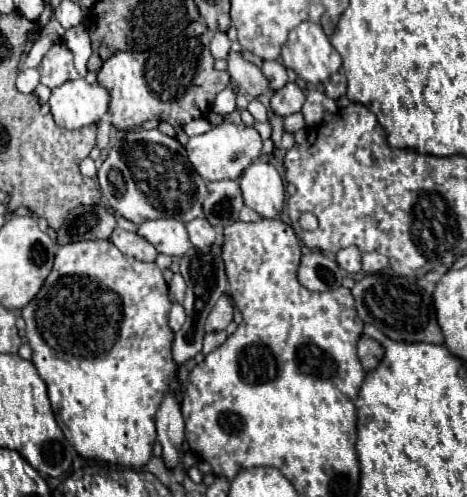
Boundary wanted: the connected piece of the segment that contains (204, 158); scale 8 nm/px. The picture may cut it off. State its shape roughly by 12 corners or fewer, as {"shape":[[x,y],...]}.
{"shape":[[221,124],[189,138],[203,180],[239,180],[261,154],[255,128]]}

